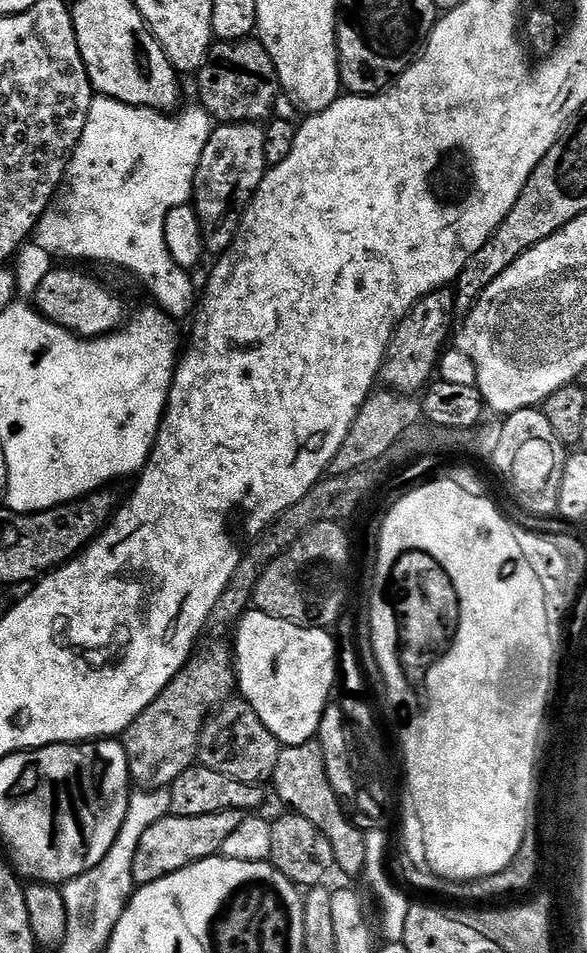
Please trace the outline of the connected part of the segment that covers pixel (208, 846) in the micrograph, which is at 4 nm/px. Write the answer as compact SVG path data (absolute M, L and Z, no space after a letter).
M215 812L205 816L174 816L166 815L160 821L154 822L144 836L137 850L133 864L133 878L137 885L153 884L170 874L199 860L208 860L221 851L226 838L230 838L240 824L246 819L242 812Z

